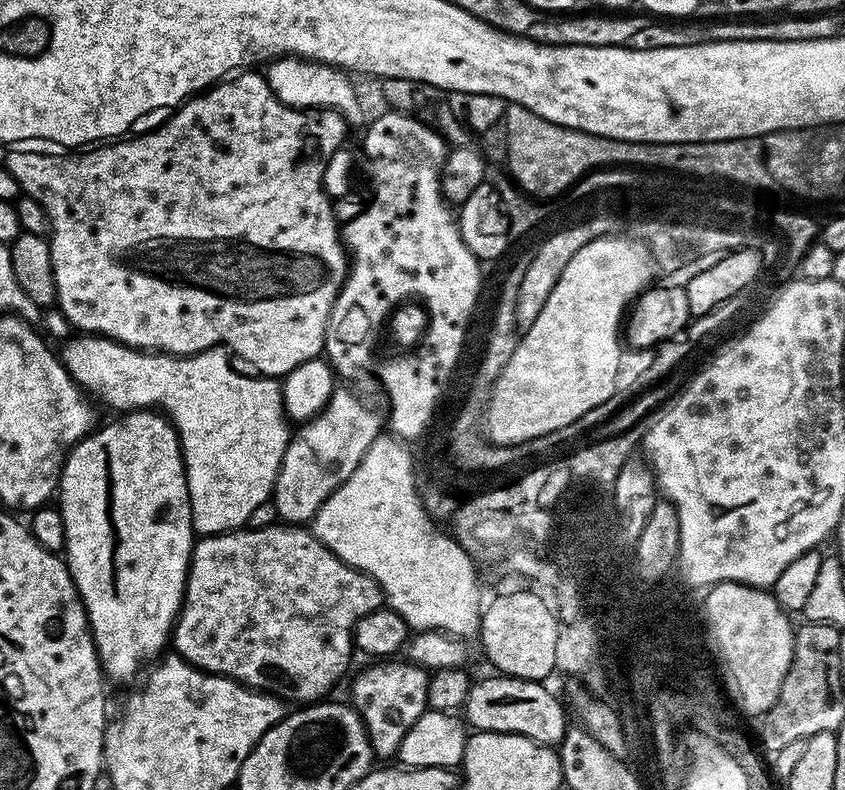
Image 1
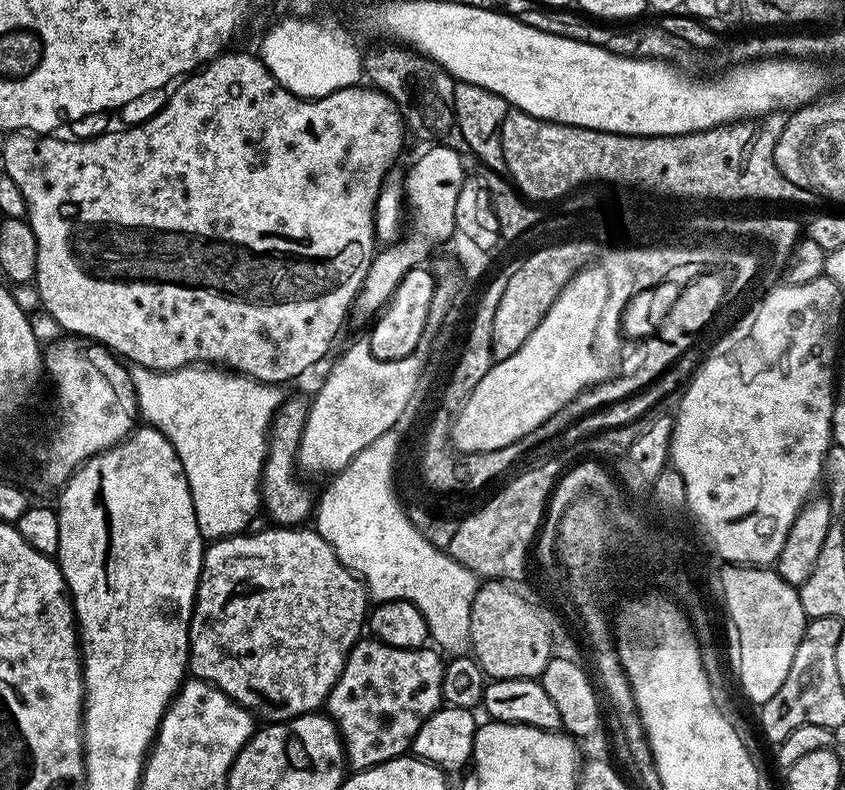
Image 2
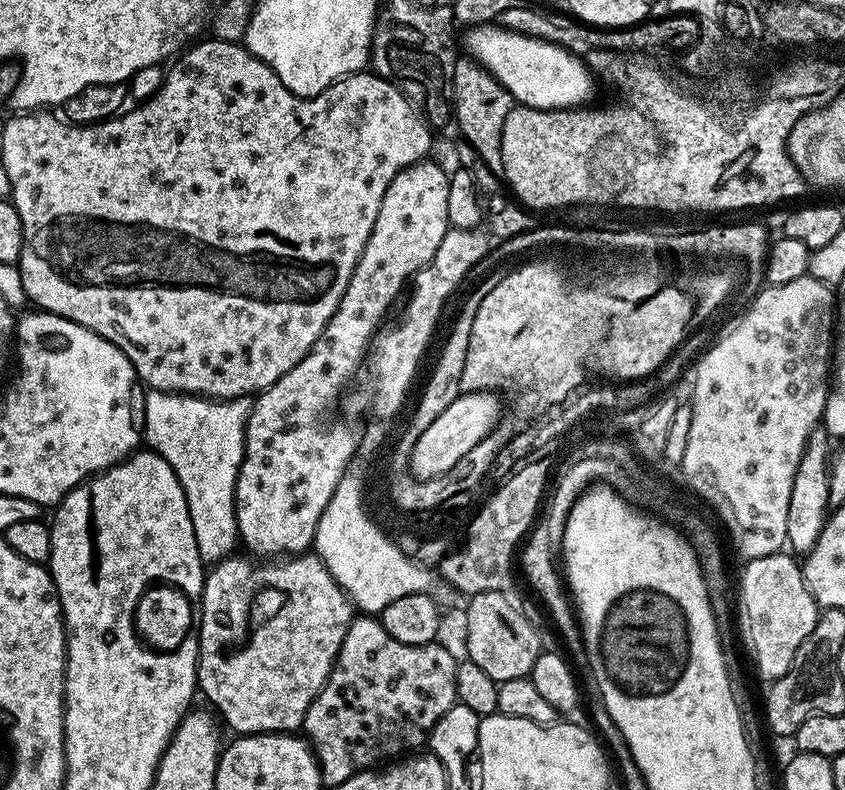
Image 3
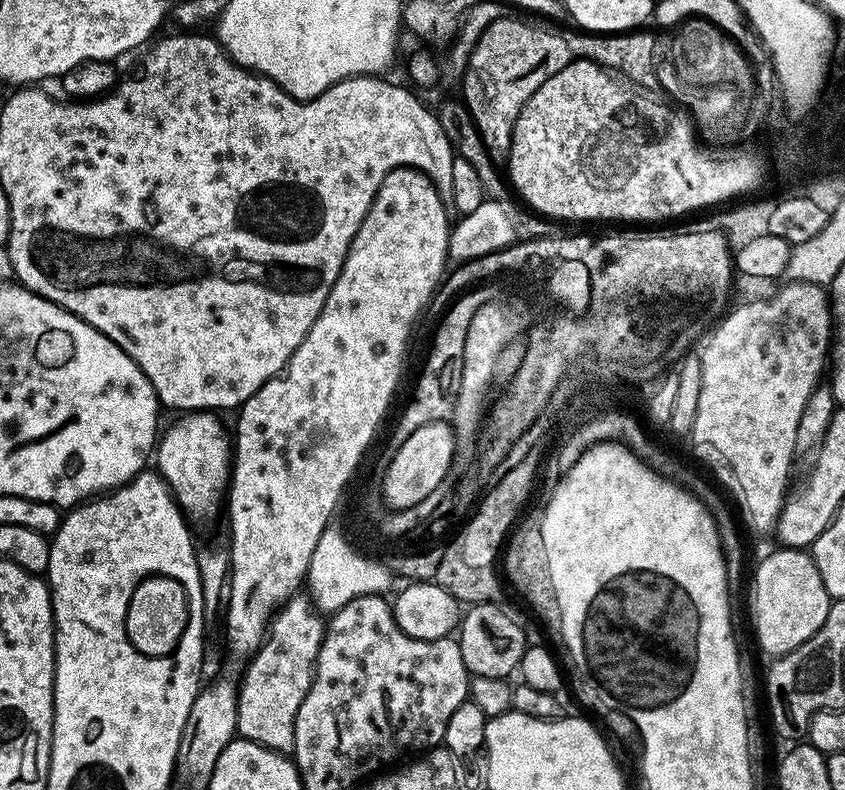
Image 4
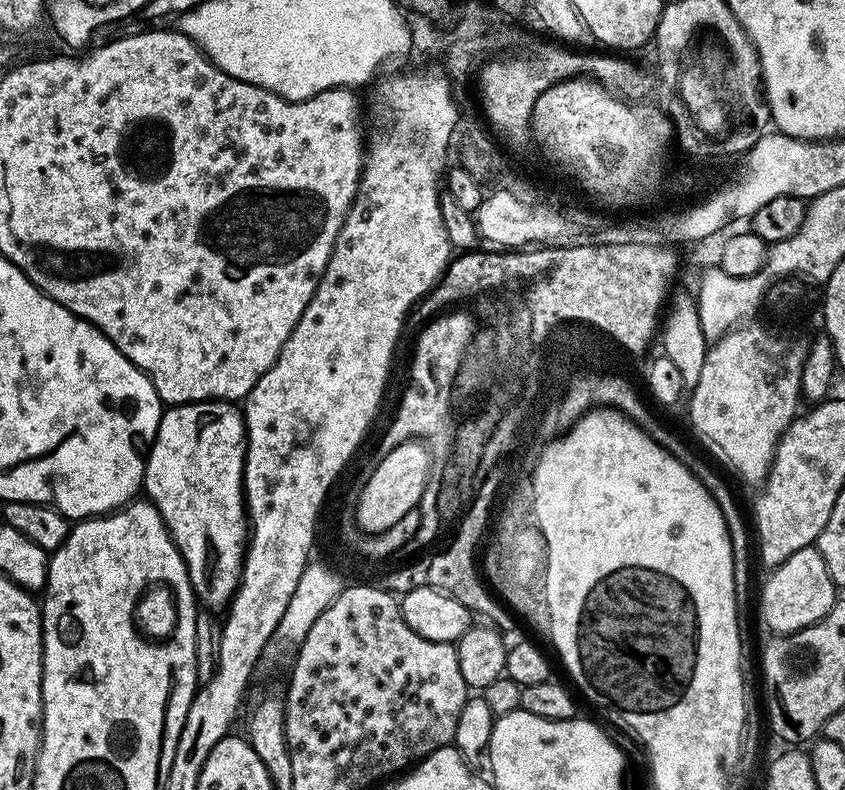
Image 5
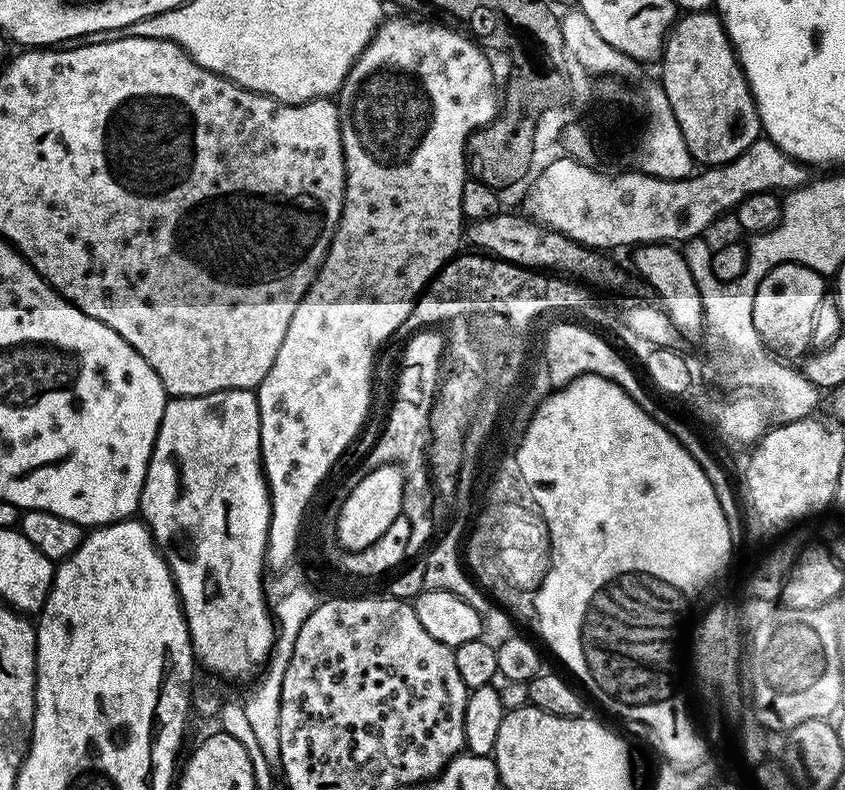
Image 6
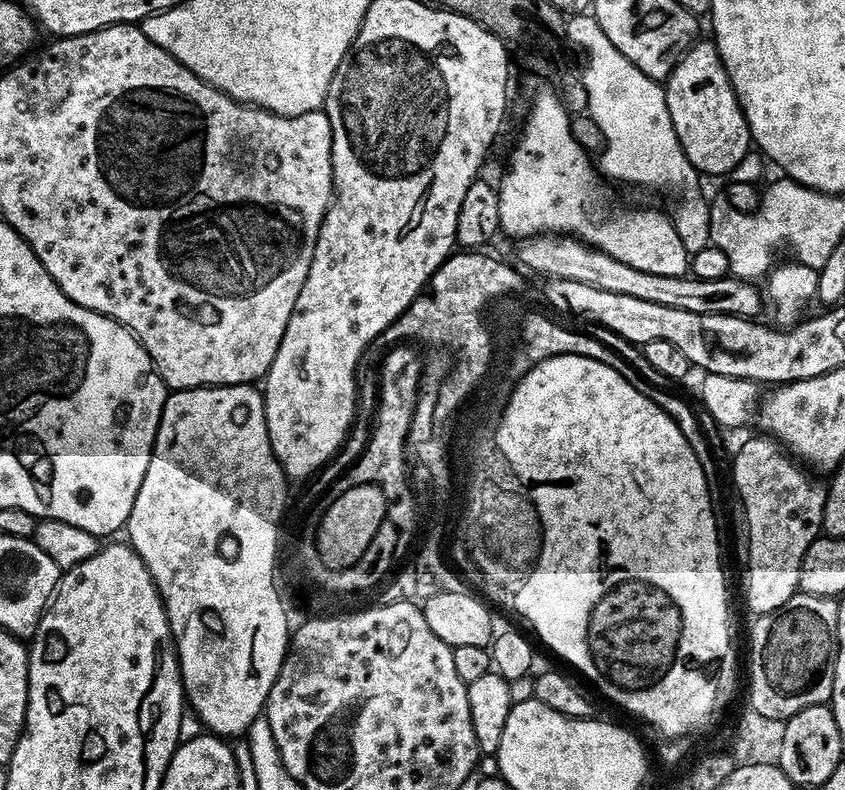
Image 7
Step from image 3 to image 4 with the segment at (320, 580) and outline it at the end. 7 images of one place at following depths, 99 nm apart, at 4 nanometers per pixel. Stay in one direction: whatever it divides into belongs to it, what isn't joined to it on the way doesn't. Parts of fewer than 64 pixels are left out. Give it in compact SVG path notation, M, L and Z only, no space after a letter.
M297 594L273 615L266 639L256 655L247 661L244 681L238 684L236 730L241 740L252 740L285 754L294 746L294 718L306 690L312 685L326 620L307 595Z

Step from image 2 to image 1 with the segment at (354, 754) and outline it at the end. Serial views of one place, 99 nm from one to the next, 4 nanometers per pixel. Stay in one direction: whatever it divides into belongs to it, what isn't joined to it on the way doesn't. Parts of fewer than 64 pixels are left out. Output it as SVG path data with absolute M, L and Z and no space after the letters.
M396 658L391 662L369 663L372 665L362 669L352 680L350 703L366 726L373 753L377 757L395 757L402 746L402 738L406 738L406 730L410 730L410 726L414 726L414 722L429 711L426 698L429 669L401 660Z

